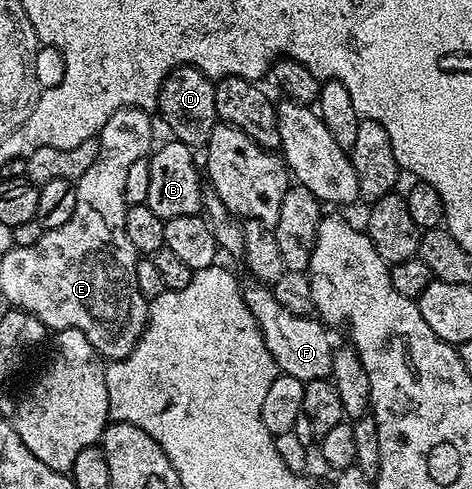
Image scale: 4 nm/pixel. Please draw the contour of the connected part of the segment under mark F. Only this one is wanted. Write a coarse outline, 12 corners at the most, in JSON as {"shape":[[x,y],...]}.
{"shape":[[259,282],[243,297],[282,375],[326,380],[328,325],[289,314]]}

